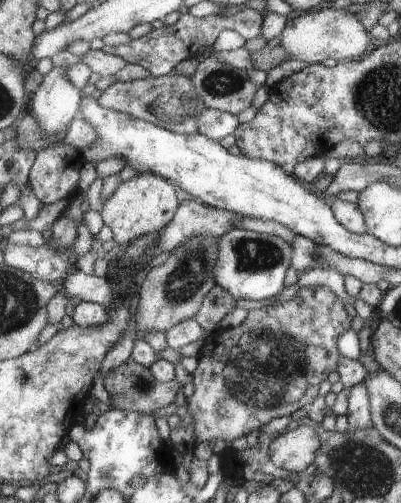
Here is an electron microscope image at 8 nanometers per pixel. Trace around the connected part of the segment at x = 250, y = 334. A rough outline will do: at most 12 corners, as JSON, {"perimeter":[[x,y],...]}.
{"perimeter":[[328,287],[217,331],[185,402],[231,442],[319,398],[351,328]]}

